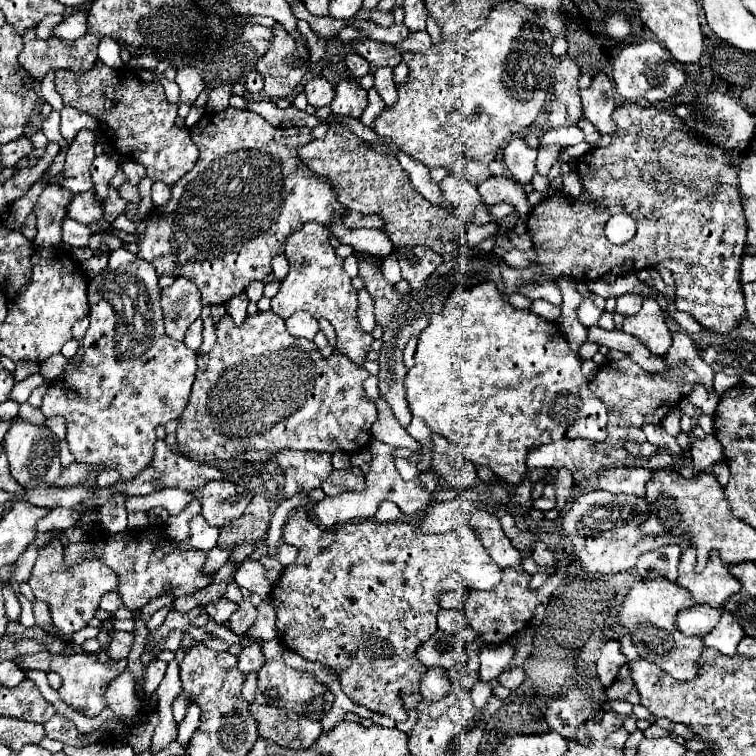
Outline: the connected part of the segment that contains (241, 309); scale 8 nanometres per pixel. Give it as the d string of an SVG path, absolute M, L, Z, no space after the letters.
M244 293L232 297L232 299L226 303L226 311L228 311L228 315L234 319L236 325L240 325L240 323L244 321L246 307L248 307L248 297L246 297Z

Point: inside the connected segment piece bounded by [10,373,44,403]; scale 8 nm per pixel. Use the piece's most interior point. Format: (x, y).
(21, 392)

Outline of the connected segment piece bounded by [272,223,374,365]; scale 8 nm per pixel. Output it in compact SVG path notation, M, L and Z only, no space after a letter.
M306 223L302 229L286 239L286 259L290 263L290 273L282 281L278 295L272 299L272 311L282 319L292 317L296 311L306 311L314 319L326 317L338 333L338 351L346 355L352 363L362 365L372 351L374 337L362 331L358 325L356 289L352 287L350 277L342 269L342 259L328 243L328 233L330 231L320 223Z

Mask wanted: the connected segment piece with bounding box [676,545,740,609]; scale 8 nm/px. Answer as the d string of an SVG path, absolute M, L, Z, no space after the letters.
M688 545L680 555L676 585L688 589L696 605L706 603L720 609L724 599L740 591L740 583L728 573L728 567L720 561L718 553L710 553L708 563L700 573L694 567L696 567L696 549Z

